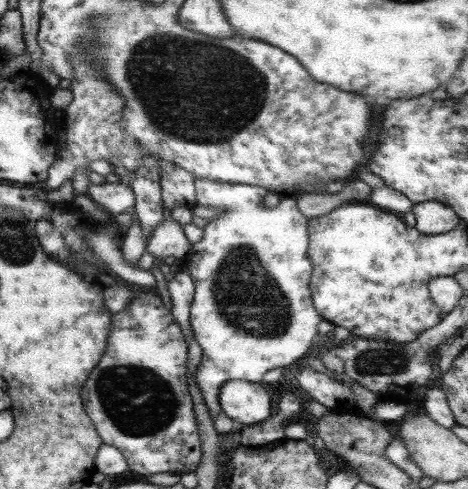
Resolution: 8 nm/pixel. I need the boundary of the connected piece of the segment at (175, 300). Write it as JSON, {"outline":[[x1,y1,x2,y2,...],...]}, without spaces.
{"outline":[[188,270,174,273,174,277,166,283,166,289,172,304,171,315,174,322,180,327,186,343,193,341,189,325,189,308,194,294,194,282]]}

